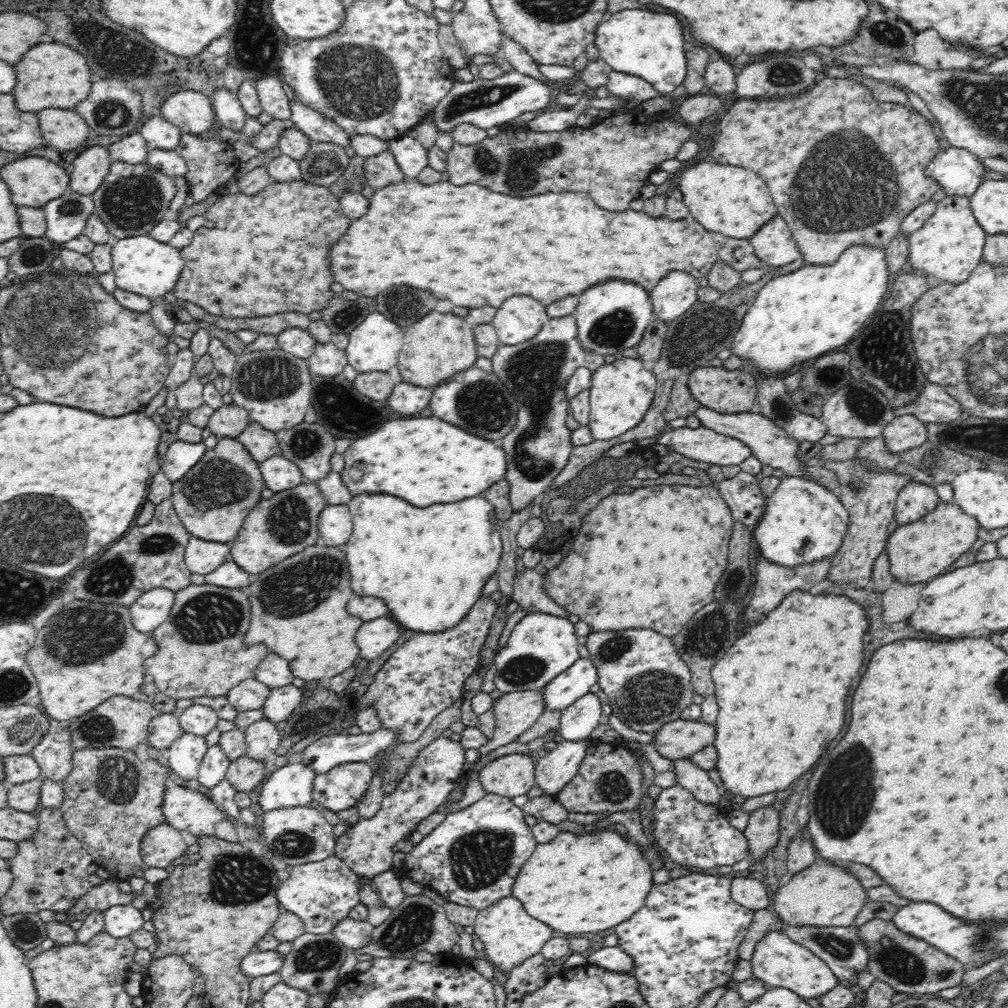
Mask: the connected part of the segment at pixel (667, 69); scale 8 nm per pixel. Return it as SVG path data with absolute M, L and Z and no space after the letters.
M624 10L609 15L596 29L595 44L601 58L612 70L638 76L662 95L683 84L687 75L687 58L680 22L670 14L650 10Z

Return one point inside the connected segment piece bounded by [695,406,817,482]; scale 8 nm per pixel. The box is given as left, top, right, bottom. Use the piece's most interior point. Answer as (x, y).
(772, 446)

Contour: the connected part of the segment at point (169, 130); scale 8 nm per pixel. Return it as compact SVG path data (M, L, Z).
M152 116L138 133L144 137L150 149L175 150L182 131L163 117Z

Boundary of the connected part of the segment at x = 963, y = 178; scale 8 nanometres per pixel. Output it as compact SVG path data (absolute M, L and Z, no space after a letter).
M949 146L932 156L928 166L924 168L924 175L936 181L938 189L944 189L946 195L970 200L986 180L989 171L982 159L972 152Z

